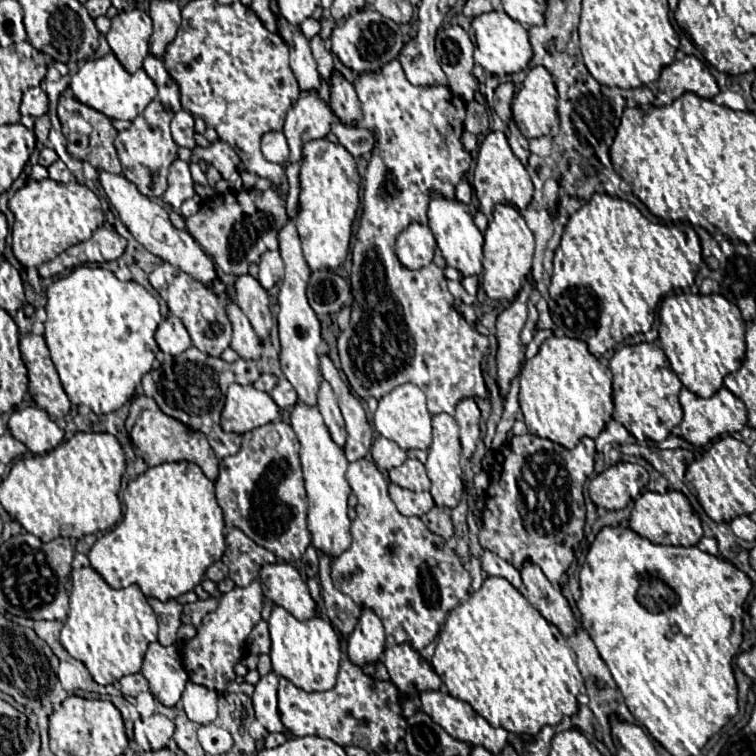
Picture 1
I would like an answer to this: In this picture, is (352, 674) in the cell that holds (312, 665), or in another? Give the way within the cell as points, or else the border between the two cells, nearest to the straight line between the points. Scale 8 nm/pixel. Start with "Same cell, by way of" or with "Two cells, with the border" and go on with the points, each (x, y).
Two cells, with the border (279, 676), (285, 677), (288, 681), (294, 683), (296, 687), (300, 687), (304, 691), (328, 691), (328, 689), (335, 687), (340, 661), (345, 656)

